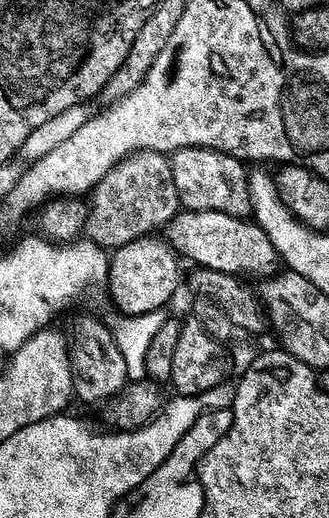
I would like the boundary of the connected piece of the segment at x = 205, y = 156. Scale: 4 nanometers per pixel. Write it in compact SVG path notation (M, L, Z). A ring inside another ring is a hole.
M186 148L185 150L177 150L175 154L171 155L170 158L171 166L173 170L173 176L174 176L174 184L177 185L178 190L178 196L180 197L180 205L183 207L184 210L201 210L202 212L226 212L226 216L234 216L235 218L248 218L249 215L251 215L252 212L252 201L249 198L249 192L248 192L248 179L249 179L249 173L244 169L246 169L245 163L241 161L239 158L231 158L229 154L219 154L216 150L203 150L202 148Z

